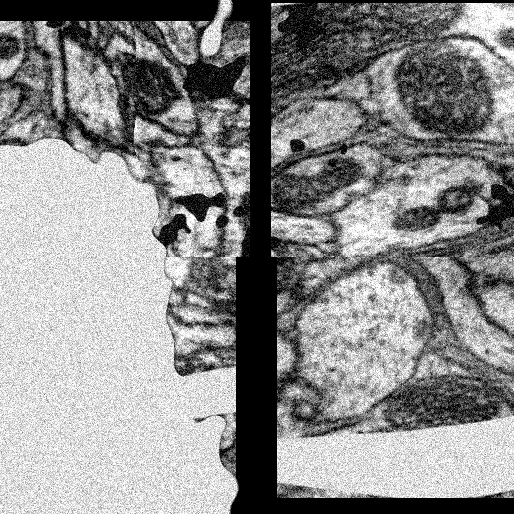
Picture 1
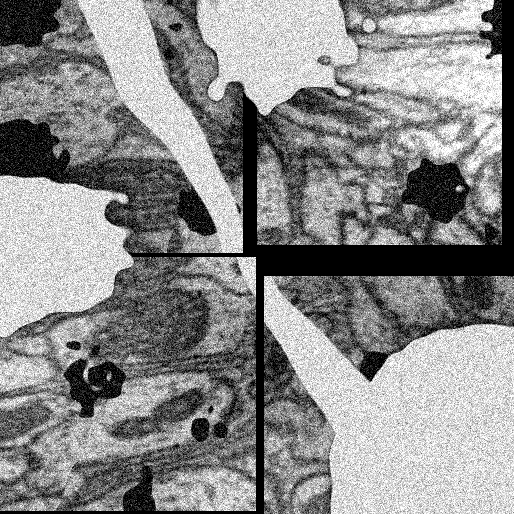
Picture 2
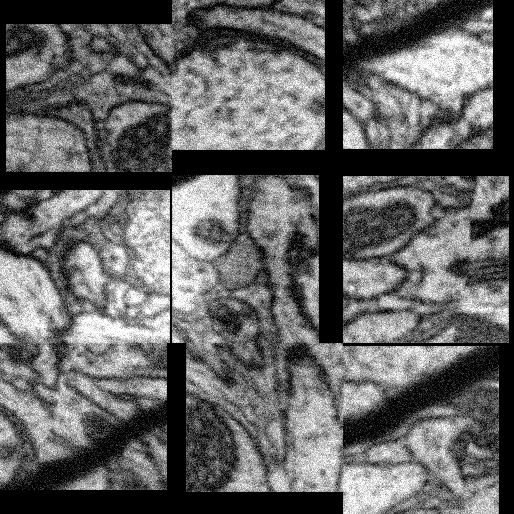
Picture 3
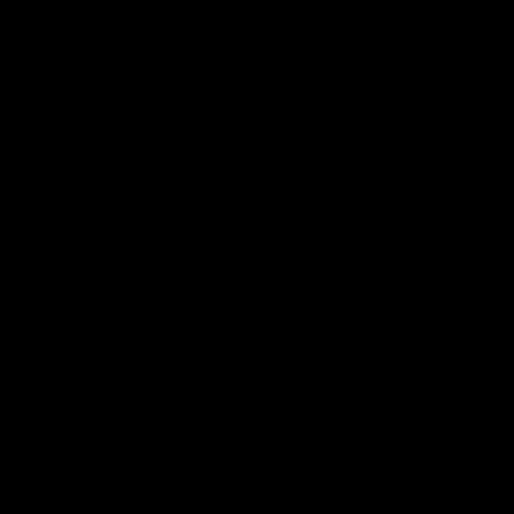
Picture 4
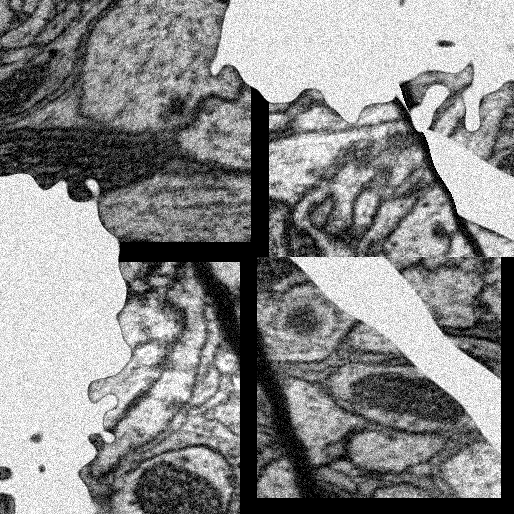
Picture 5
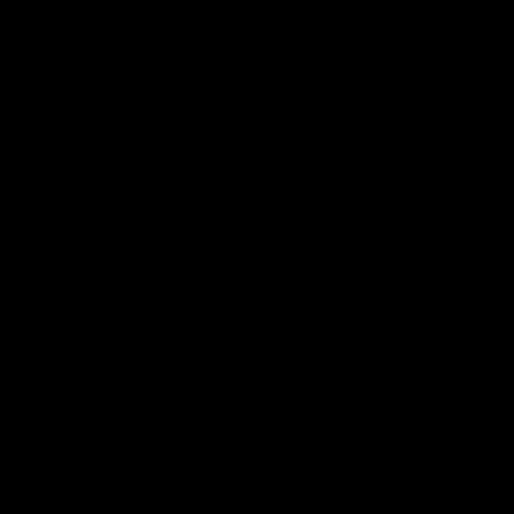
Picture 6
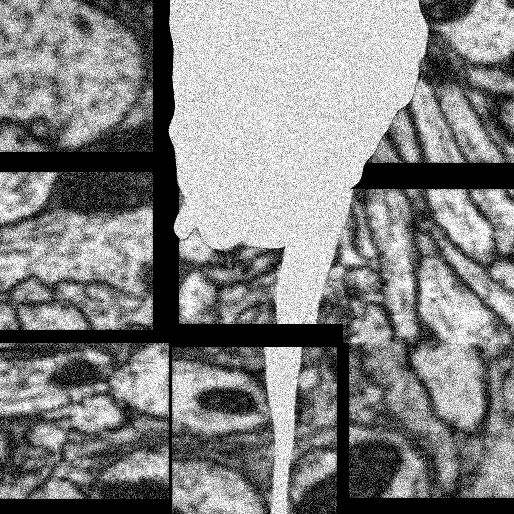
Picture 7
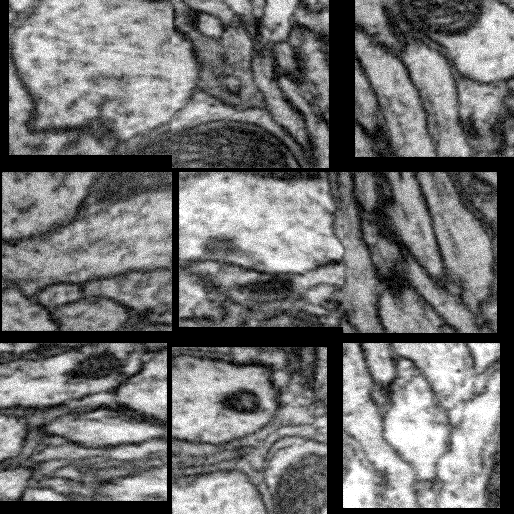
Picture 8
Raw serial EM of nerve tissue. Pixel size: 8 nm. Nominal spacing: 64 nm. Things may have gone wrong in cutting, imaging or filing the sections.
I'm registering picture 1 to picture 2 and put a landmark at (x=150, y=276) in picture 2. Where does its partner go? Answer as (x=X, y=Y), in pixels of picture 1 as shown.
(x=441, y=14)

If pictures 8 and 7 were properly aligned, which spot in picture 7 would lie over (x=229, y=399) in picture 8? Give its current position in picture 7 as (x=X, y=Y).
(x=218, y=397)

